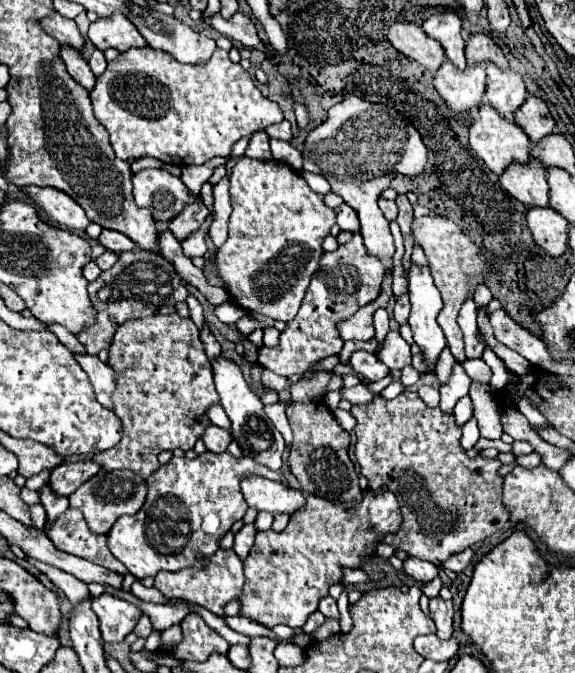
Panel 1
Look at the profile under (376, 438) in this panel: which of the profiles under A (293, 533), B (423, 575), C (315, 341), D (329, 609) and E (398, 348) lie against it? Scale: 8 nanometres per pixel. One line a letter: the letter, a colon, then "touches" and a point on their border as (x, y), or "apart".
A: touches (399, 507)
B: touches (425, 560)
C: apart
D: apart
E: apart

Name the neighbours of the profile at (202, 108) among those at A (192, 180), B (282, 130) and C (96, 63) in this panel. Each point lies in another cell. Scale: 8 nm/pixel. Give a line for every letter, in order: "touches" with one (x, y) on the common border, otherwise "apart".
A: touches (205, 162)
B: touches (274, 123)
C: touches (103, 70)

